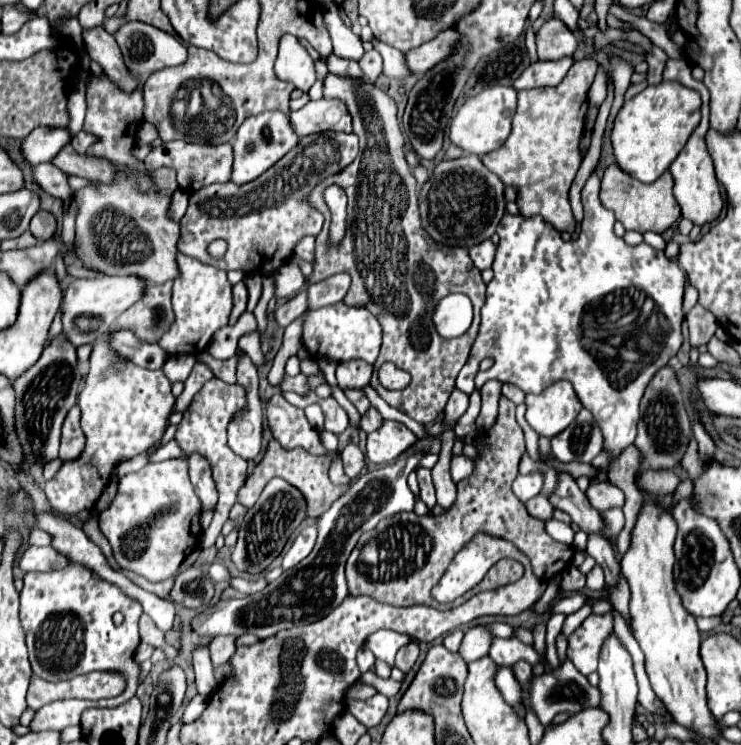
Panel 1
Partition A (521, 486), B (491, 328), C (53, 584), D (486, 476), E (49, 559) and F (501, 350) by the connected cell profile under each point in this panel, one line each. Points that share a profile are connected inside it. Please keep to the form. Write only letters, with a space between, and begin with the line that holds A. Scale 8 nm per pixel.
A
B F
C
D
E

